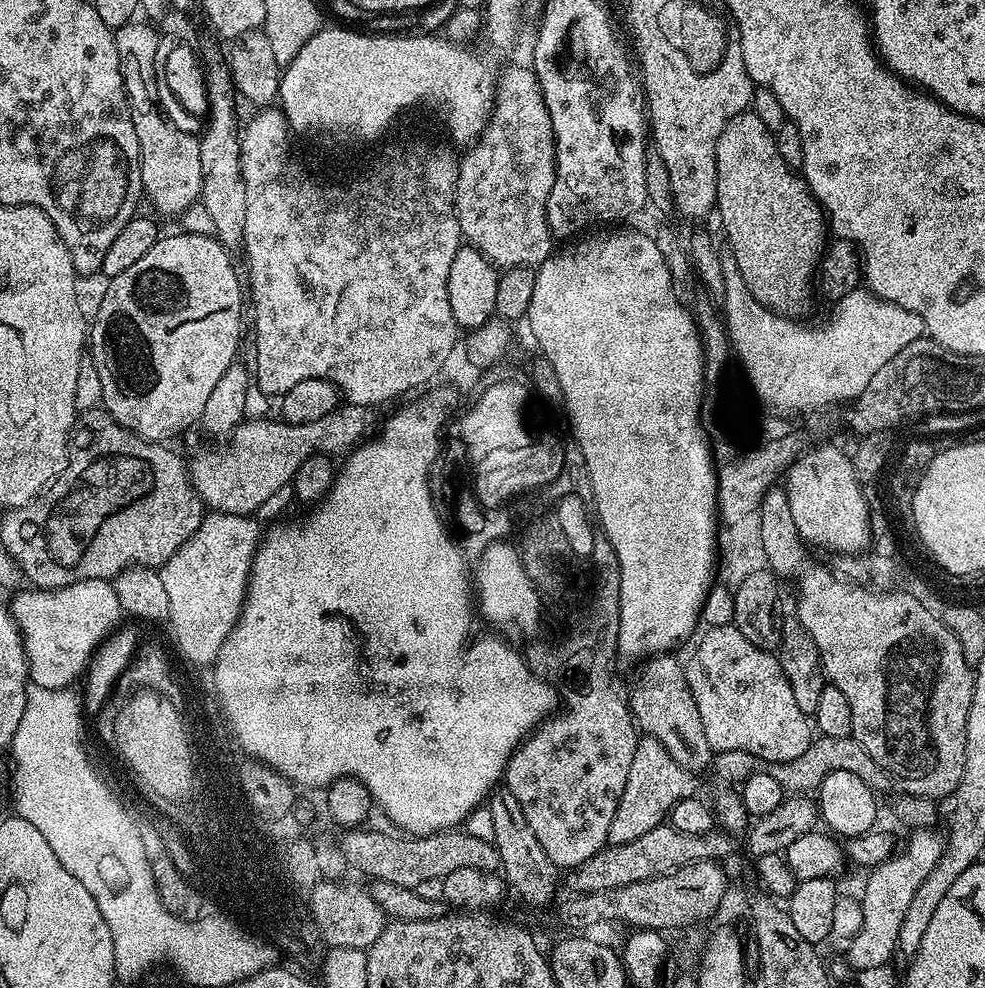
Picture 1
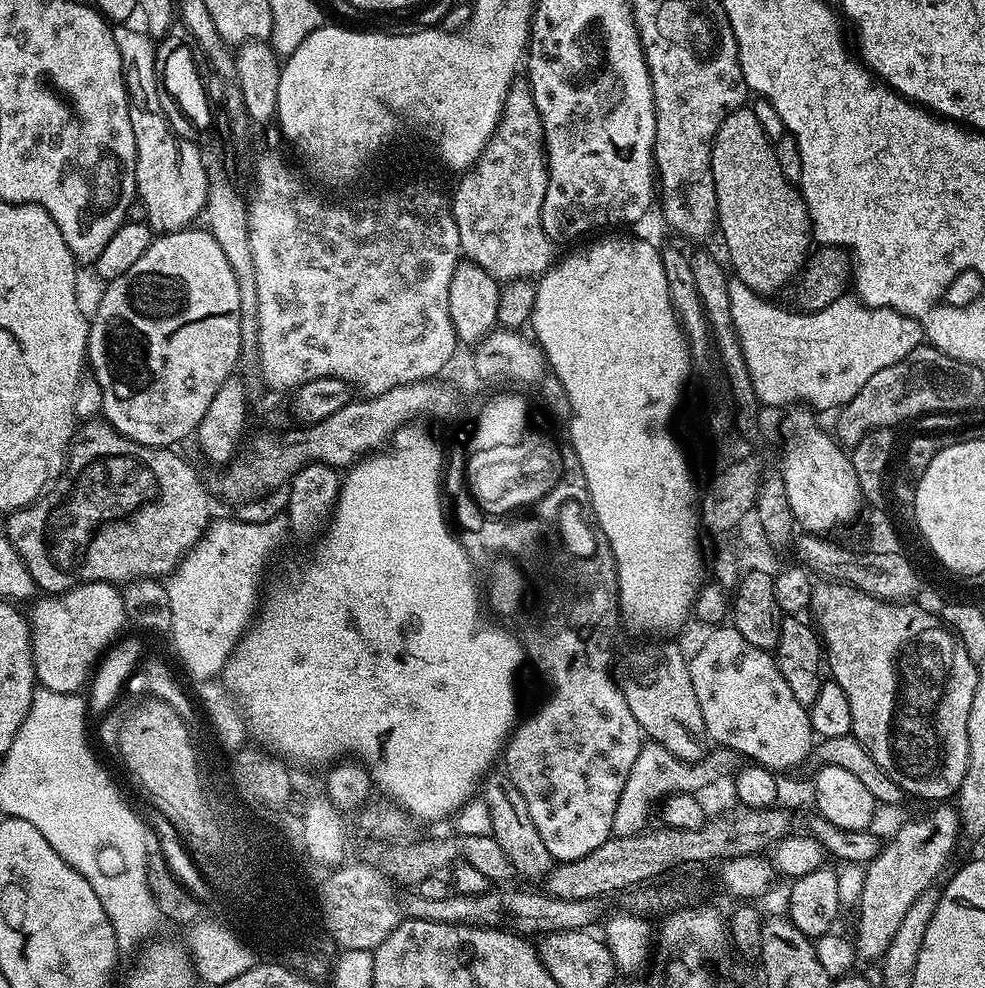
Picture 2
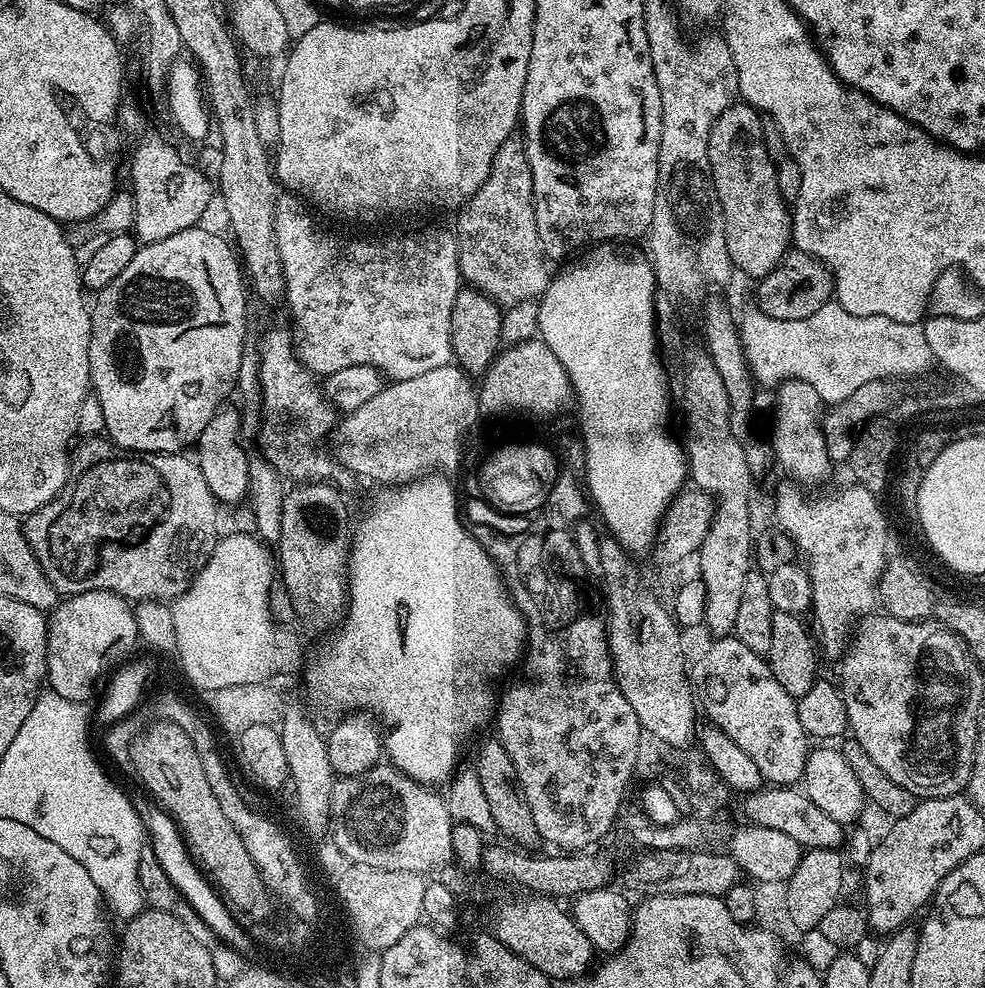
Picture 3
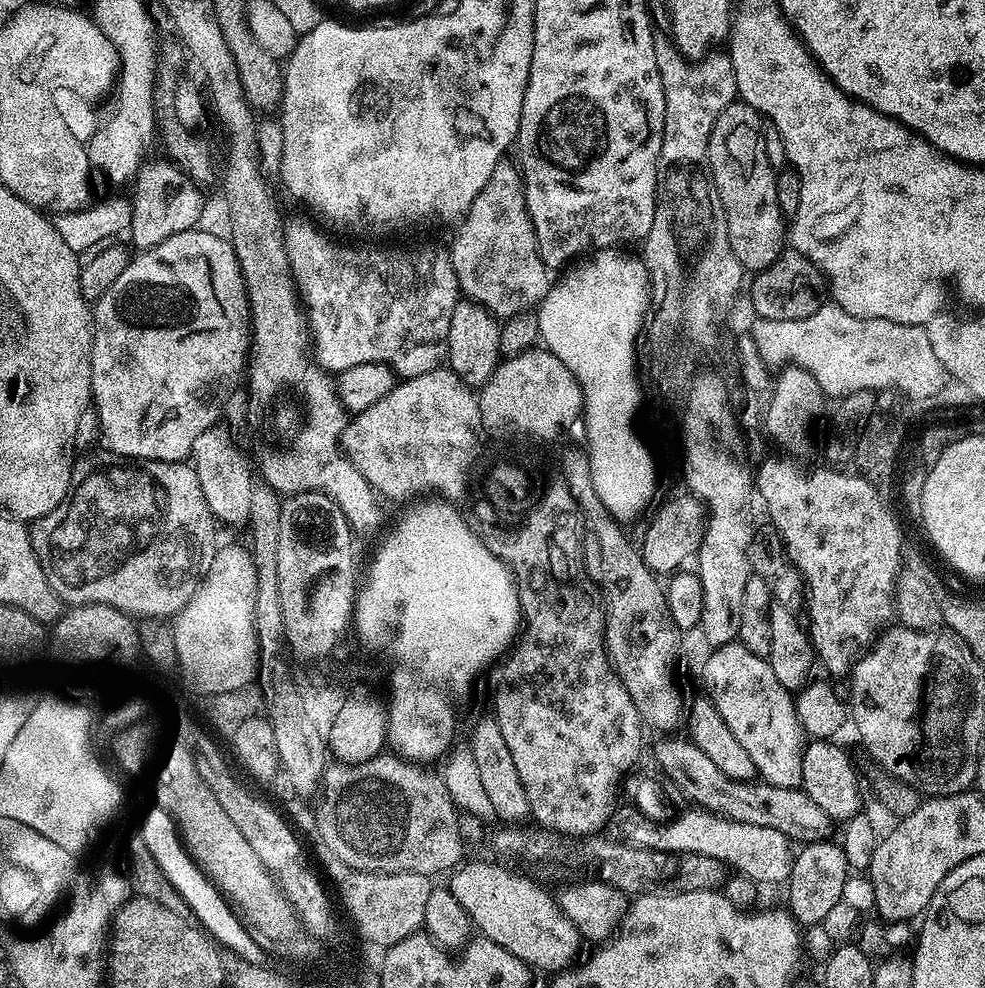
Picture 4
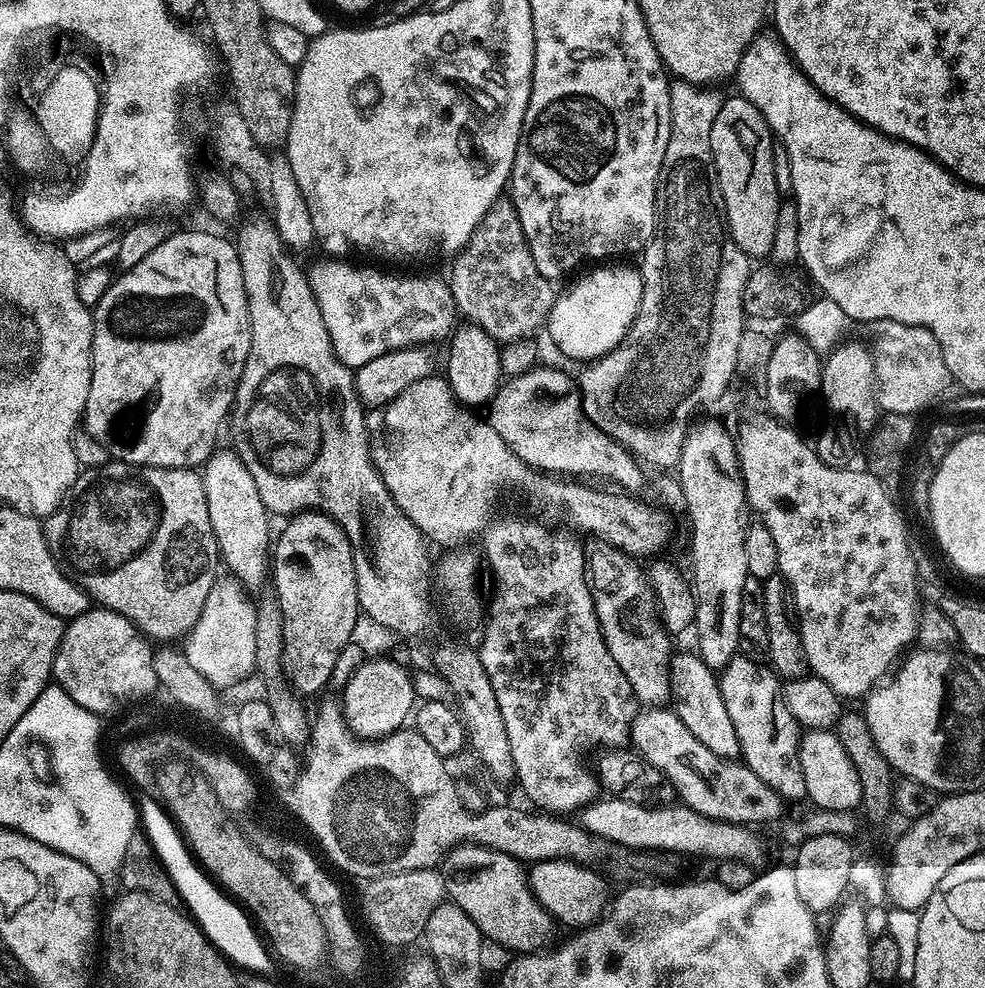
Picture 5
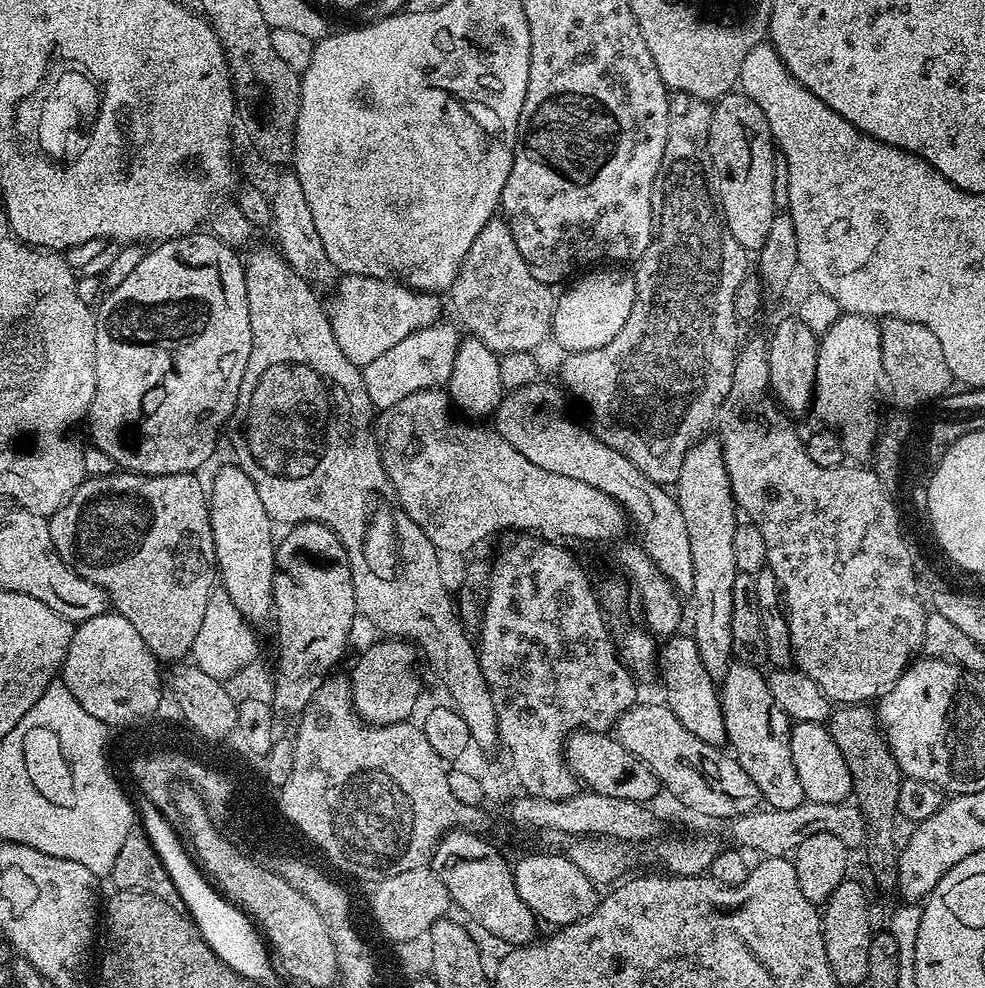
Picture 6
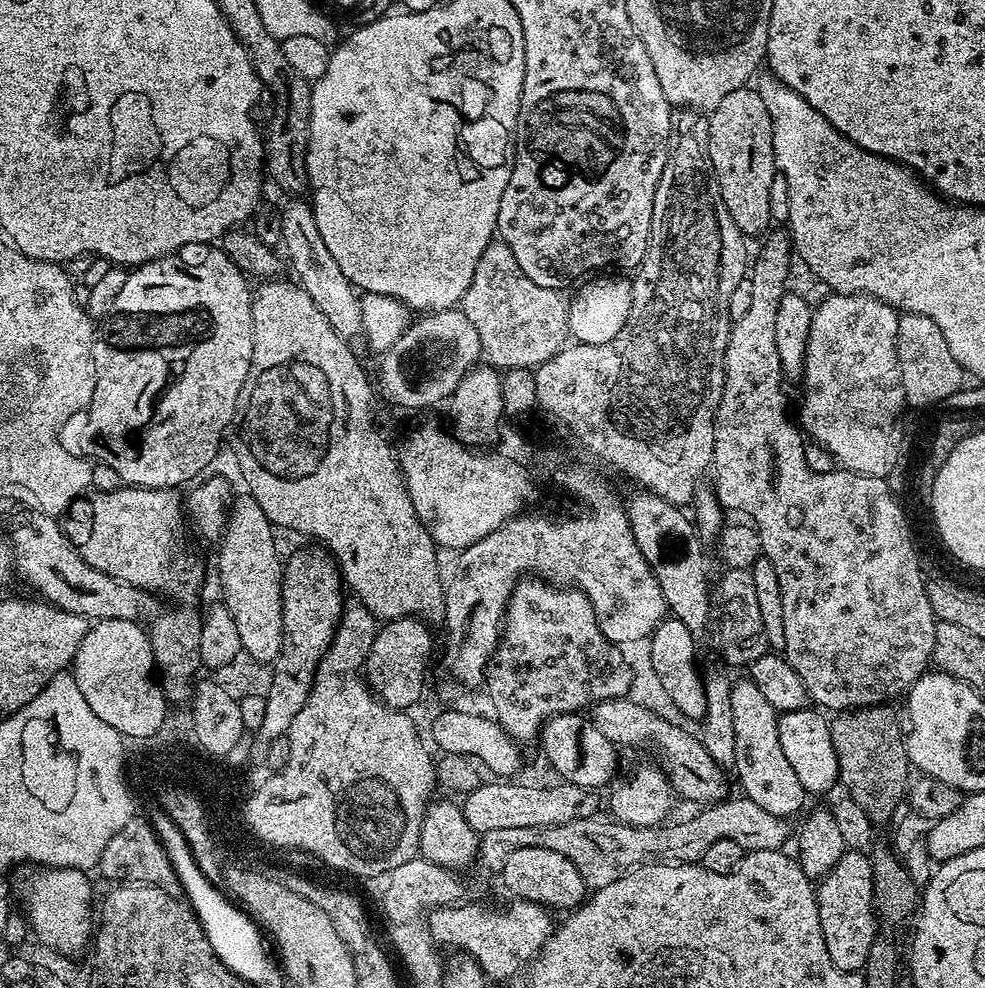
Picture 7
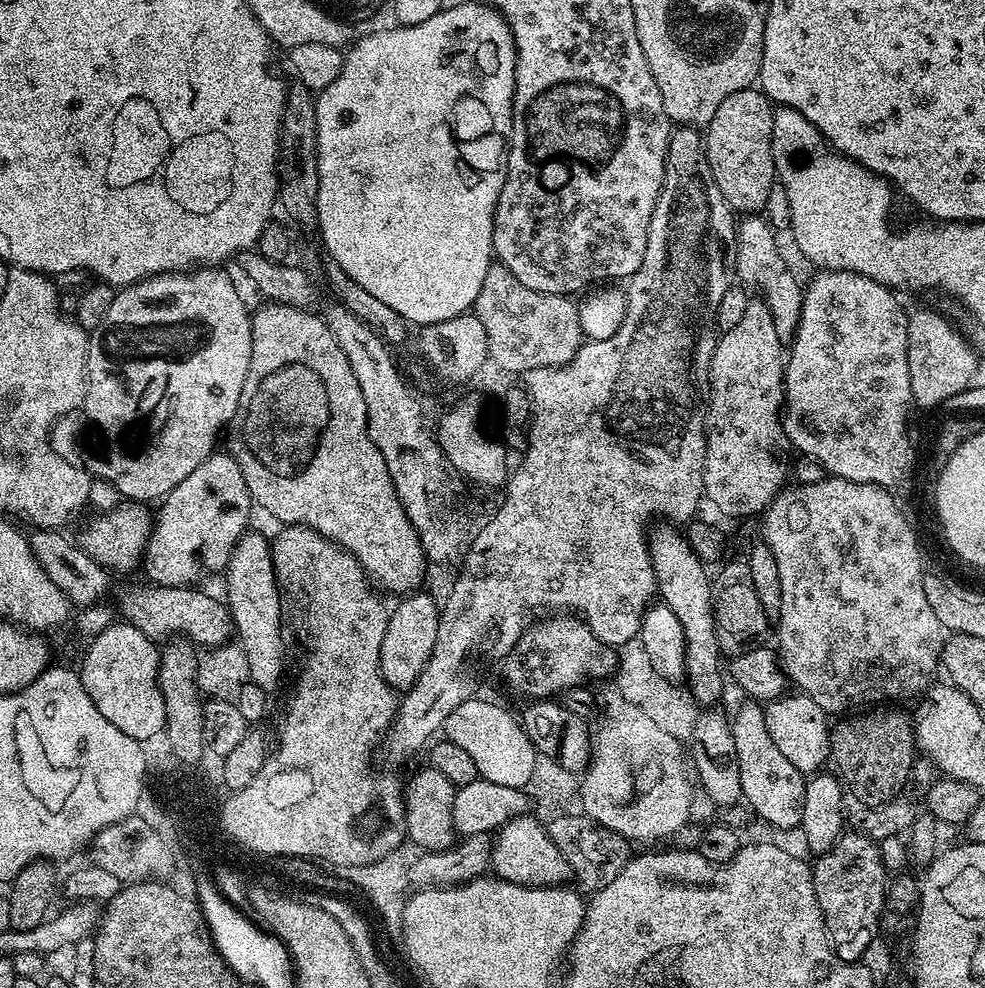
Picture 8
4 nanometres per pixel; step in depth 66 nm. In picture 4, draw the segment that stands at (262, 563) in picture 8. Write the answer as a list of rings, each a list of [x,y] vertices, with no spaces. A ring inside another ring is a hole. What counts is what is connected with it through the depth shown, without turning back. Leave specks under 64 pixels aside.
[[[221,426],[208,428],[192,447],[191,463],[202,482],[202,492],[221,525],[244,524],[250,520],[250,496],[254,483],[254,468],[246,455],[245,449],[236,445],[236,440]],[[244,451],[244,452],[243,452]],[[253,476],[253,477],[252,477]]]

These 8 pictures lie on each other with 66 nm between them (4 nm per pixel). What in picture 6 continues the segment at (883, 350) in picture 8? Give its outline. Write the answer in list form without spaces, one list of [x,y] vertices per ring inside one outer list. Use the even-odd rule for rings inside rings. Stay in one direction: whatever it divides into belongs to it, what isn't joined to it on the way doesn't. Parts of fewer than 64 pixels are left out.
[[[840,314],[828,329],[819,337],[818,347],[816,350],[816,383],[814,385],[814,409],[821,416],[820,420],[824,424],[830,422],[836,424],[840,430],[840,447],[849,457],[862,456],[868,458],[871,454],[870,445],[872,442],[872,434],[875,431],[875,415],[874,405],[872,405],[872,395],[875,395],[876,378],[879,375],[879,359],[882,357],[882,350],[880,349],[880,332],[881,325],[877,323],[871,316],[854,316],[851,314]]]

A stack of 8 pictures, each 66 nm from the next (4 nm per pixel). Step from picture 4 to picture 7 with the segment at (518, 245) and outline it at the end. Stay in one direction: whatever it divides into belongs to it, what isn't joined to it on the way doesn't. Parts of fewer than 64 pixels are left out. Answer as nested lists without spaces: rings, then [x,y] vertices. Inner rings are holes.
[[[502,242],[488,244],[482,258],[478,258],[478,266],[474,266],[474,278],[462,301],[462,310],[466,318],[470,318],[474,330],[478,330],[483,359],[497,370],[510,368],[535,370],[551,356],[558,354],[569,339],[568,304],[560,296],[563,295],[555,288],[538,286],[538,282],[530,282],[530,278],[522,274],[522,266],[518,266],[514,254],[510,254],[510,246]]]

